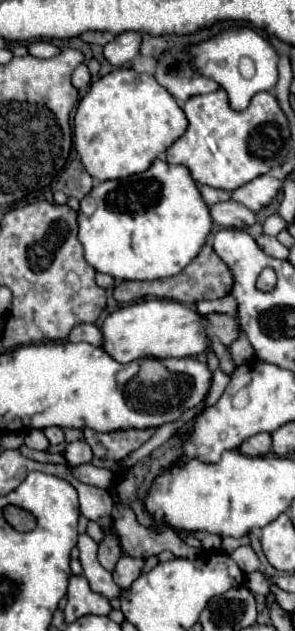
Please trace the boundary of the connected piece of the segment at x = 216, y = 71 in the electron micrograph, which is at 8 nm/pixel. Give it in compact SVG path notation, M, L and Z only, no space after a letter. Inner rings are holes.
M231 27L223 33L219 33L217 37L209 39L209 41L203 41L199 43L191 55L195 55L195 67L199 67L199 71L203 71L203 75L211 75L211 79L215 79L221 89L225 89L229 93L229 103L235 111L243 111L251 97L259 91L271 91L275 85L277 85L277 63L279 63L279 55L277 51L273 49L273 45L263 39L261 35L257 35L253 29L247 29L247 27ZM241 57L249 57L253 59L255 67L257 67L257 73L251 77L251 79L245 79L241 77L239 73L239 59Z

